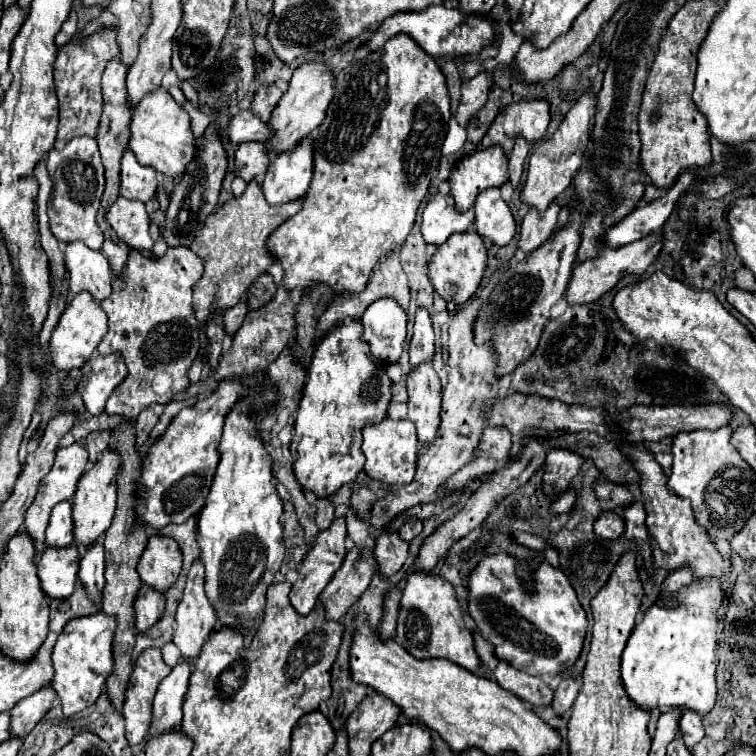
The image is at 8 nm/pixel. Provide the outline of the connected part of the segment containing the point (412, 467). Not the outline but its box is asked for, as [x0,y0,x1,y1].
[362,418,418,484]

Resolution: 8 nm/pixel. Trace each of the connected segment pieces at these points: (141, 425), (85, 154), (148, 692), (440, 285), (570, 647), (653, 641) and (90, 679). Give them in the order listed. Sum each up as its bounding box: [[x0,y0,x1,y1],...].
[[136,404,164,446],[46,136,104,250],[122,648,170,746],[428,230,486,304],[468,554,588,706],[622,568,726,716],[52,612,116,716]]

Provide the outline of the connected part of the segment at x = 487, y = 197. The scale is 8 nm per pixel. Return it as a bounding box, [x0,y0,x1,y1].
[474,188,516,246]

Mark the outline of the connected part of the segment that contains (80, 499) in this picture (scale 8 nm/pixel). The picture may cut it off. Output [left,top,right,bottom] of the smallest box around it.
[72,450,120,548]

